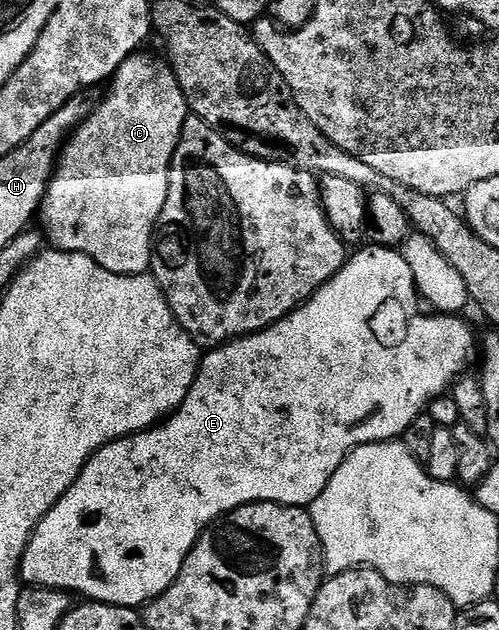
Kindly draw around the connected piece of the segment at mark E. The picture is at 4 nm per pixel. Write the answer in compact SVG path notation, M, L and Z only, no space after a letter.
M370 245L356 249L348 257L341 272L337 272L337 276L329 279L310 300L298 306L292 314L284 316L280 322L275 322L269 328L259 330L255 334L248 334L246 338L208 349L199 359L199 371L189 388L189 396L185 396L185 400L174 414L149 430L140 430L138 434L119 438L100 448L85 463L81 476L77 476L69 492L65 492L65 496L61 496L61 500L57 500L57 504L53 504L53 508L49 508L49 512L37 524L23 553L23 559L19 562L22 581L28 587L65 590L75 596L83 594L79 596L93 602L142 608L171 587L204 530L212 522L219 521L224 514L248 506L250 502L276 502L282 506L310 507L311 503L317 500L317 496L325 492L325 484L333 480L333 472L341 468L351 451L356 450L358 446L368 446L374 442L402 439L409 424L413 424L413 420L417 420L417 416L426 411L427 405L440 394L448 393L451 387L468 373L467 361L477 354L477 334L475 338L470 324L463 316L438 312L423 314L421 295L415 289L413 272L409 272L409 264L404 260L402 253L390 246Z

